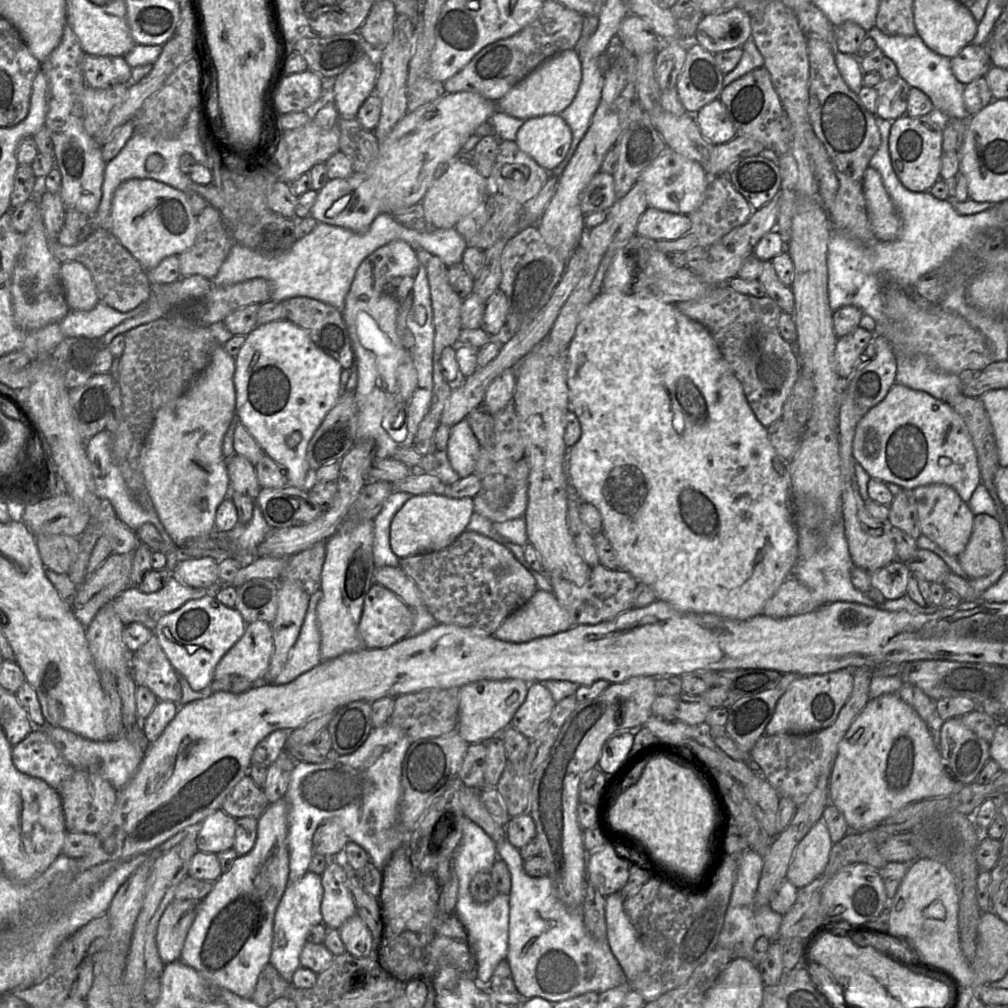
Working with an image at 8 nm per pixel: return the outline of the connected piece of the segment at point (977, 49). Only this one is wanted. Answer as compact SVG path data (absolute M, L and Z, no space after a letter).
M976 44L964 47L950 62L953 75L964 85L984 77L992 66L986 46Z

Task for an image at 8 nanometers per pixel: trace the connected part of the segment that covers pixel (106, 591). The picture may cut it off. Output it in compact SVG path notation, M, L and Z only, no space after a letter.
M133 552L112 553L77 589L71 609L82 625L89 626L104 605L132 585L132 562Z

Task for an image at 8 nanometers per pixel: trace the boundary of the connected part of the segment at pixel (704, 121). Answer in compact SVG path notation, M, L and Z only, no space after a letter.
M719 98L698 111L695 121L704 138L714 146L726 144L737 136L727 108Z

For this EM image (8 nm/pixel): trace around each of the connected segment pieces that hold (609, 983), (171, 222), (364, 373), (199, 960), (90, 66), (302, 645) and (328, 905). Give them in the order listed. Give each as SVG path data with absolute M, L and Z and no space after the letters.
M506 839L497 844L497 853L506 863L511 876L506 959L518 992L528 999L538 997L556 1004L587 992L600 994L619 985L624 972L613 955L607 939L599 940L589 935L584 925L582 909L573 910L567 907L558 898L555 886L548 876L537 878L529 876L524 870L524 860L520 856L519 849Z
M133 178L114 192L110 231L148 272L165 257L179 255L194 244L197 216L183 191L155 179Z
M396 240L377 248L368 255L359 265L351 283L351 287L345 299L345 305L341 312L347 331L351 340L355 364L358 371L358 382L354 394L358 404L358 427L357 441L371 438L376 443L374 459L391 458L393 454L402 447L411 446L418 431L419 425L427 414L433 390L433 353L432 353L432 331L435 336L433 322L433 309L430 287L427 273L423 264L419 261L416 251L408 243Z
M284 797L269 804L262 813L252 849L238 856L232 867L215 882L212 891L200 901L179 959L210 983L243 998L252 999L258 977L270 960L275 912L289 877L288 815L289 804Z
M85 54L82 71L87 85L102 89L115 84L131 82L131 67L124 56L98 56Z
M320 589L310 595L299 635L273 684L290 683L321 662L321 635L317 620L317 604L321 597Z
M342 856L330 859L321 875L322 922L327 928L340 929L349 918L357 913L357 908L347 886L348 869Z

